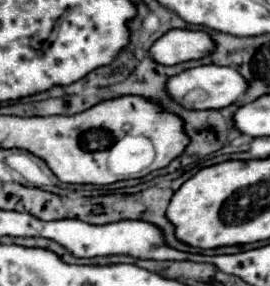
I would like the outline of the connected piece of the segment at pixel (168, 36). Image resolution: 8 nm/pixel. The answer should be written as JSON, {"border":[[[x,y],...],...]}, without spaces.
{"border":[[[173,29],[159,37],[149,55],[153,61],[161,65],[177,65],[191,59],[201,59],[213,51],[213,41],[205,31],[191,31],[191,29]]]}

